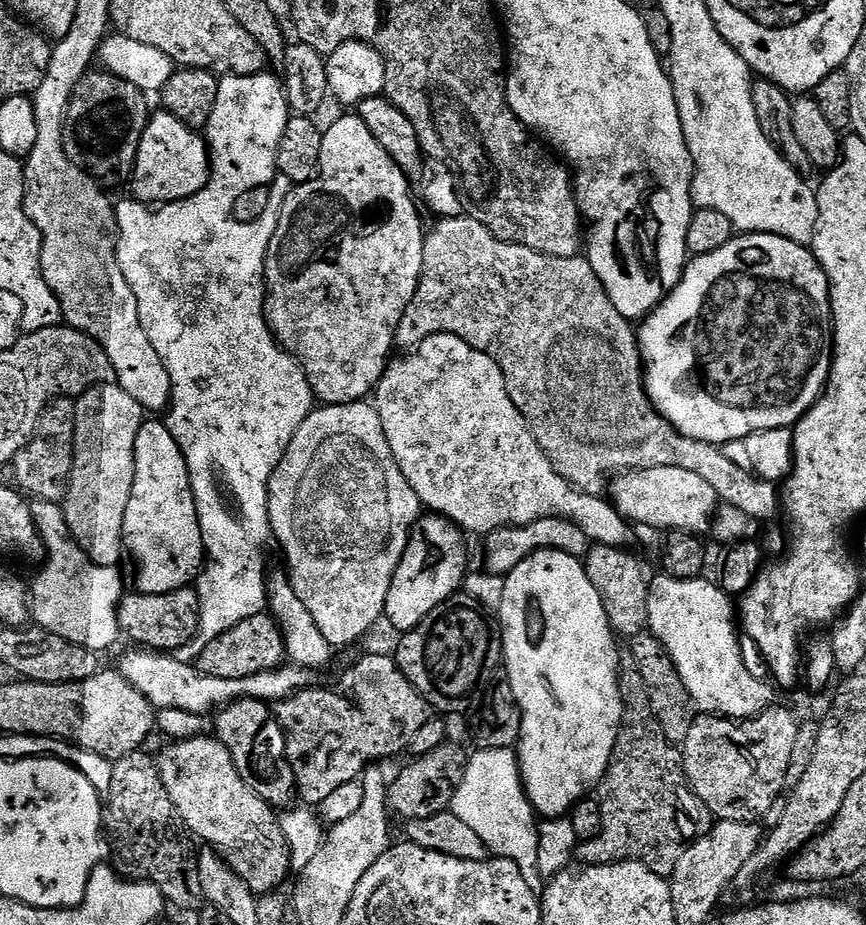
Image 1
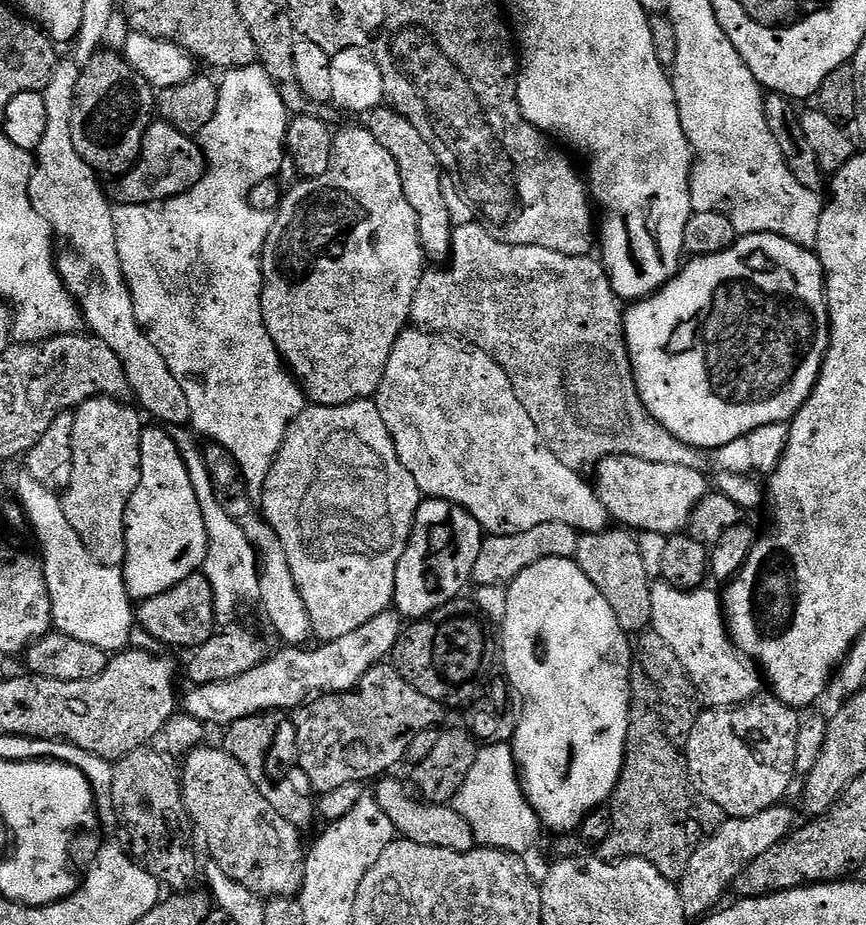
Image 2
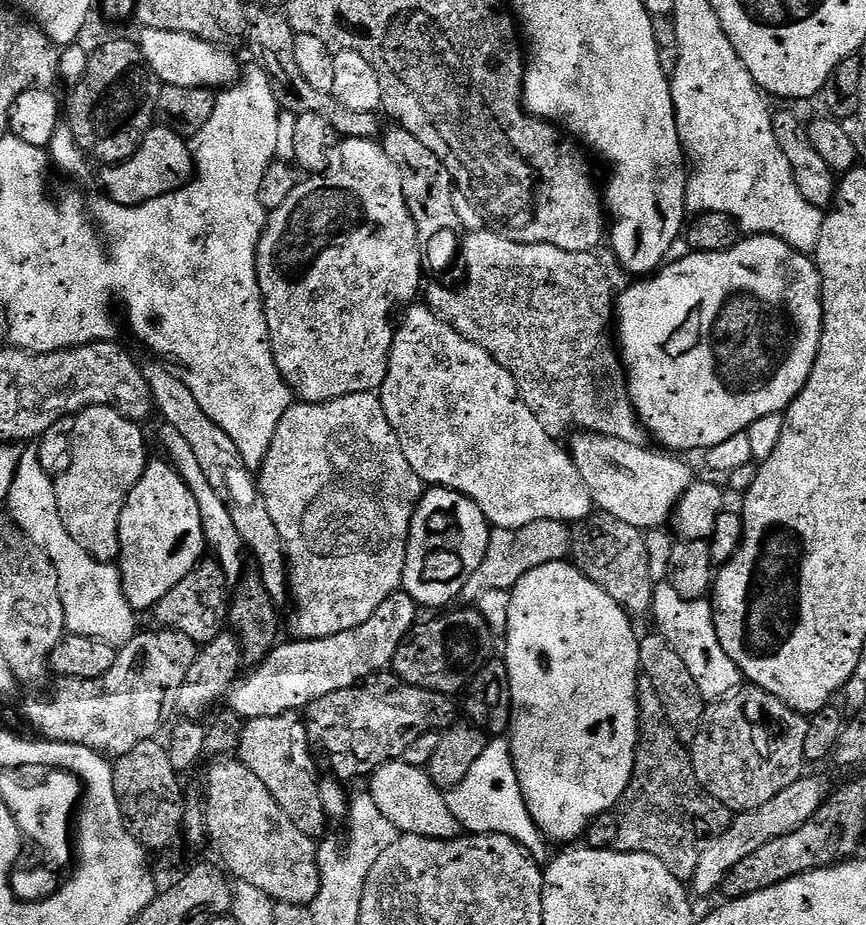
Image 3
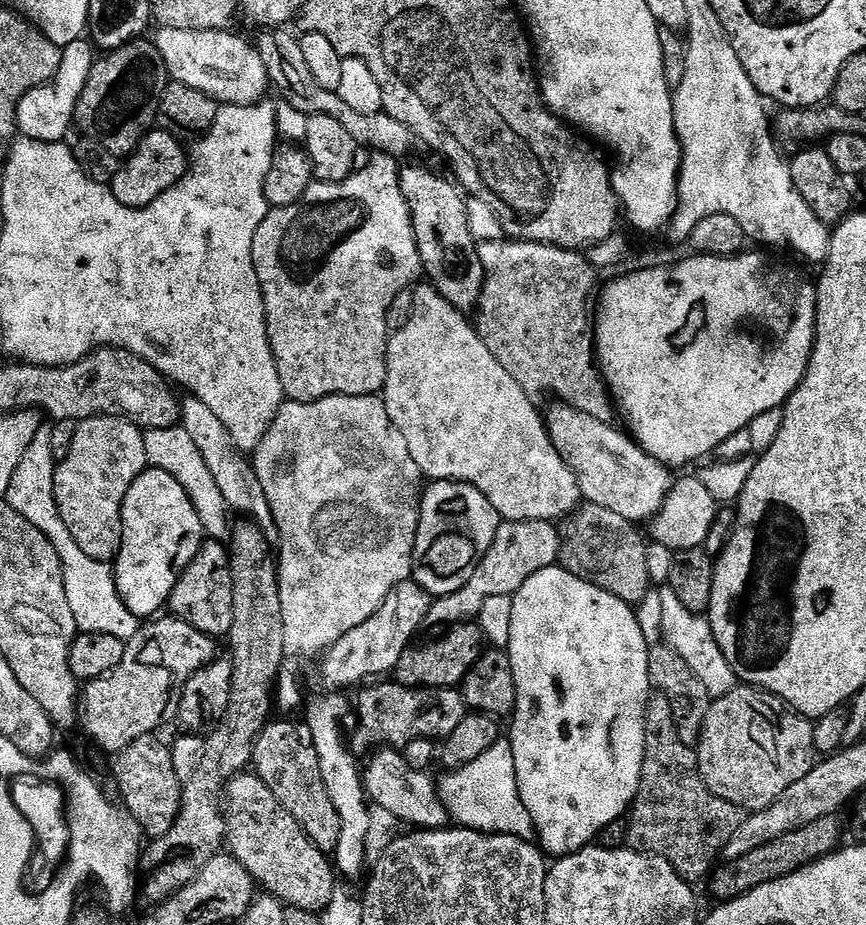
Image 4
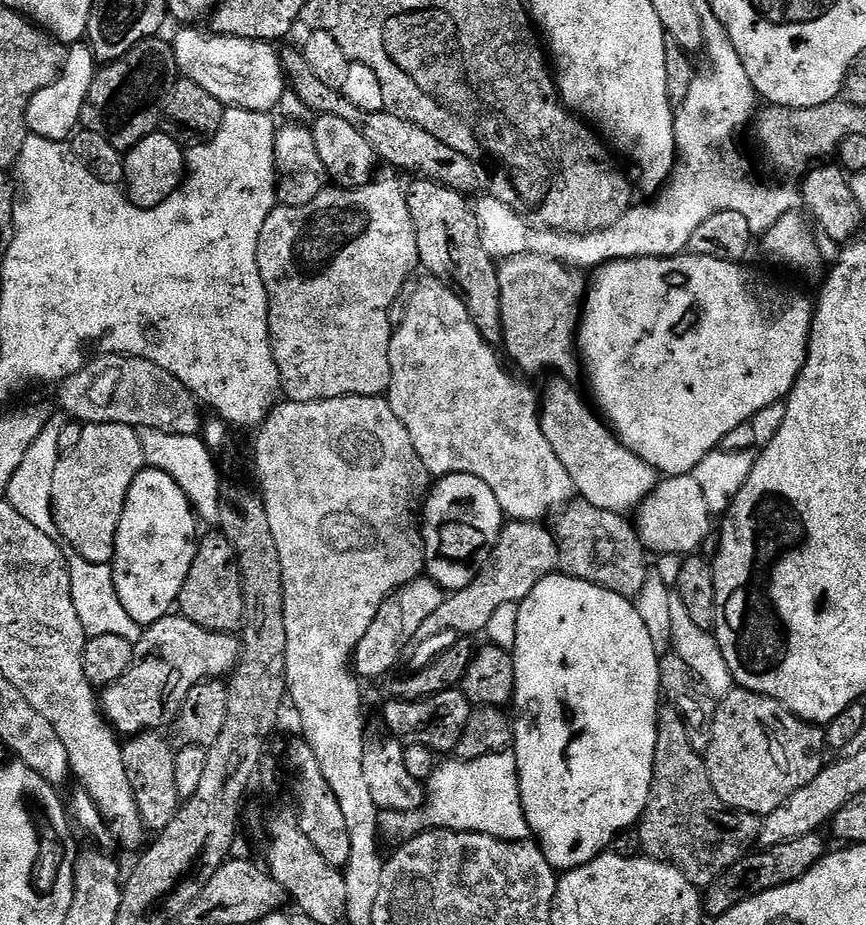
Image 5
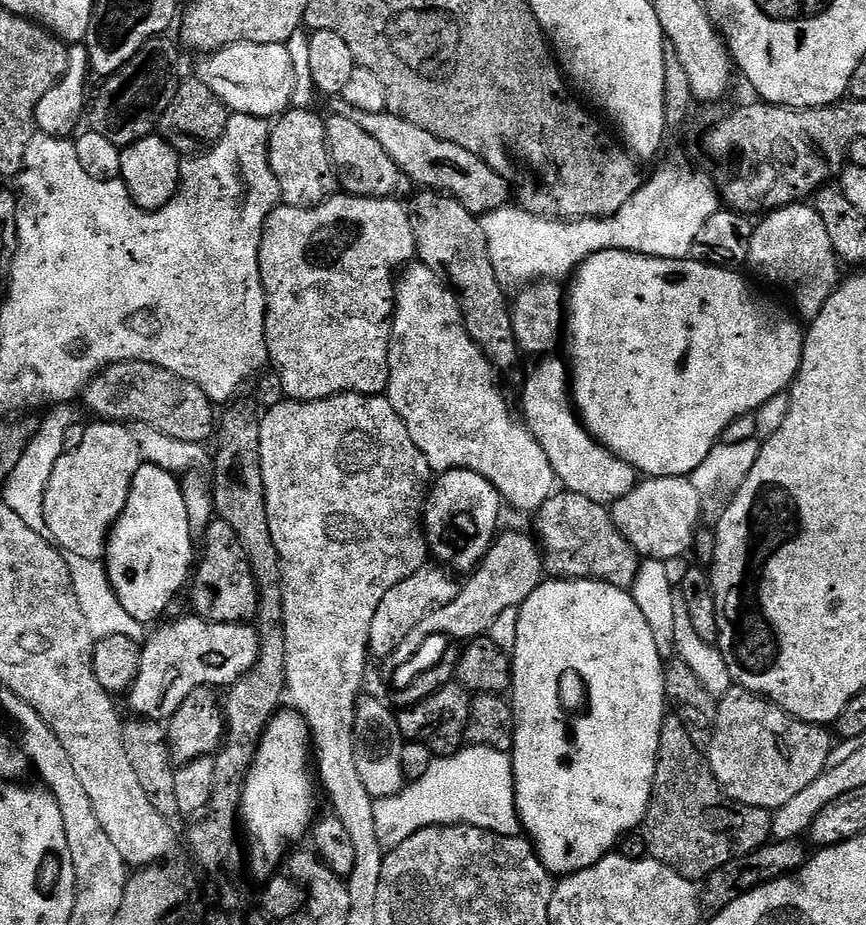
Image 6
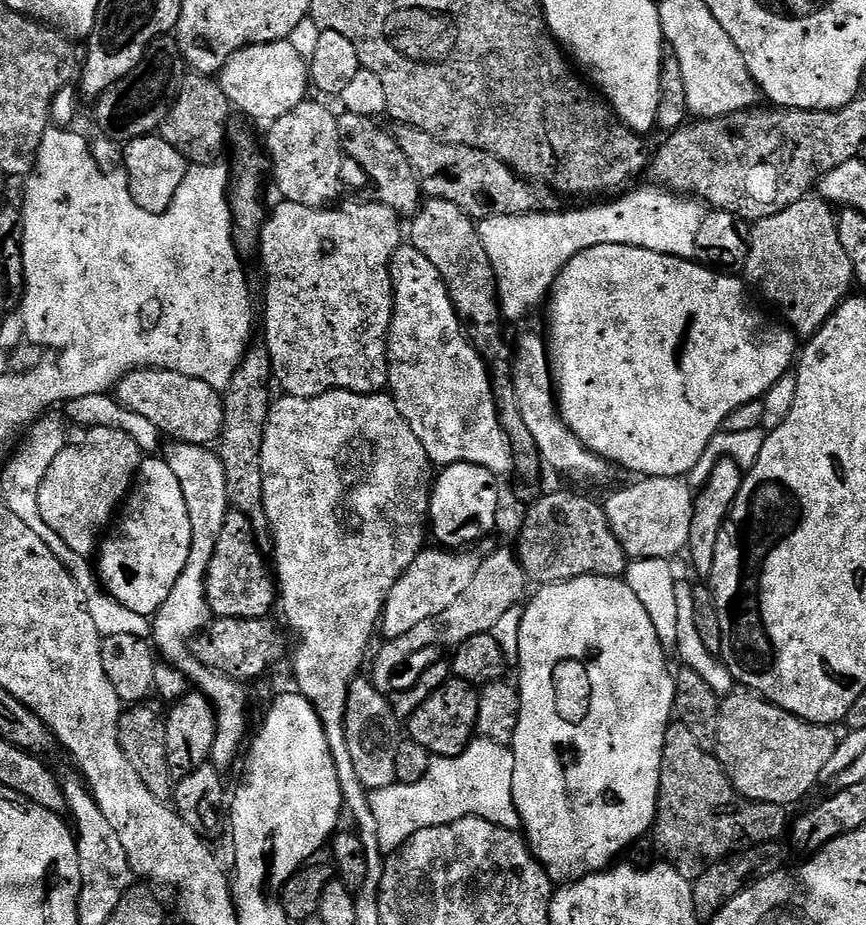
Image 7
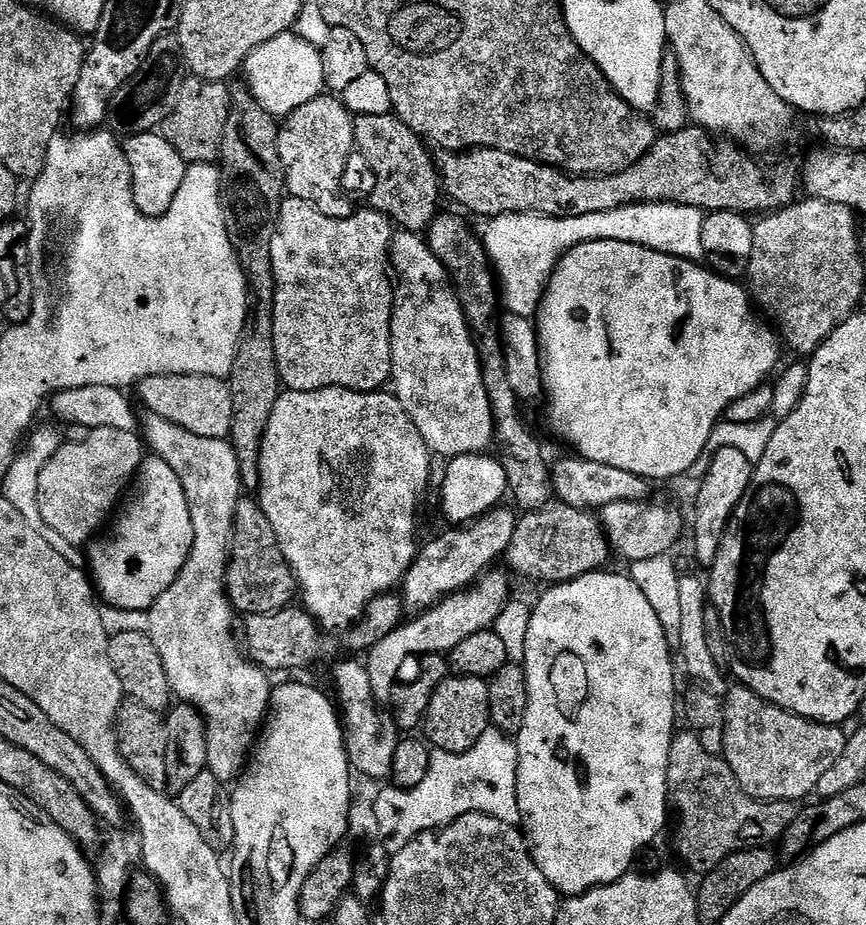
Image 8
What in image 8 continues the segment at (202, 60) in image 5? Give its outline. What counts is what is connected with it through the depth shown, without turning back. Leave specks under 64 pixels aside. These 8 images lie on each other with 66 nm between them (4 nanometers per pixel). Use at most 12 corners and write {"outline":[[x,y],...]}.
{"outline":[[283,32],[242,76],[273,118],[325,91],[320,48]]}

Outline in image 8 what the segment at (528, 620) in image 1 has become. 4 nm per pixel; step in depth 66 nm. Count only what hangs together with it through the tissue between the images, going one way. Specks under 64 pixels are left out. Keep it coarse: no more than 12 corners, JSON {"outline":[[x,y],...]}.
{"outline":[[631,575],[535,601],[518,810],[561,897],[670,813],[674,650]]}

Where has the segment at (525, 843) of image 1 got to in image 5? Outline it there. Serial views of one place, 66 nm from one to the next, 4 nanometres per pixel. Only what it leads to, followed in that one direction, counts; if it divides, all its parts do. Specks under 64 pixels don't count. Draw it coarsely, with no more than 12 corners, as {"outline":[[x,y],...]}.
{"outline":[[515,751],[437,763],[421,810],[381,811],[399,846],[449,828],[529,839]]}

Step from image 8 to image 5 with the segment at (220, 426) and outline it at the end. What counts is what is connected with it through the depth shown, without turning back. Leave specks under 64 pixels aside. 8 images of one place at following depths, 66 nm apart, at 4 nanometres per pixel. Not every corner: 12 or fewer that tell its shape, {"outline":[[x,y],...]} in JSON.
{"outline":[[97,356],[58,391],[83,425],[195,436],[192,391],[146,358]]}

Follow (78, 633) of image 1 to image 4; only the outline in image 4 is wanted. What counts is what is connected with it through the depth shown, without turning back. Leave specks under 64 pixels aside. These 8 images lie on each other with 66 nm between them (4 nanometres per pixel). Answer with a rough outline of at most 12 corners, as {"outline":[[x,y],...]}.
{"outline":[[42,426],[7,494],[58,550],[81,633],[125,642],[140,620],[109,563],[70,538],[54,498],[57,459]]}

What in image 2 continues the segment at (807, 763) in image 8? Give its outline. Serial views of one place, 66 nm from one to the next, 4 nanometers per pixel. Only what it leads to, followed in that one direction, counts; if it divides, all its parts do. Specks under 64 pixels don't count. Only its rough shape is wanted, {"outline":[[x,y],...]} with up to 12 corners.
{"outline":[[764,695],[701,711],[682,750],[733,820],[798,776],[801,713]]}

